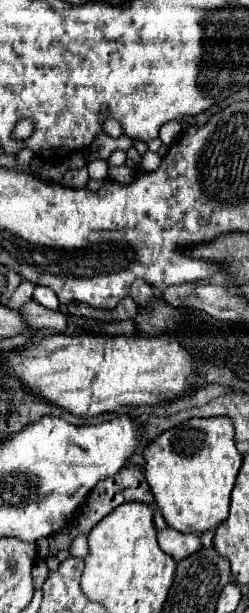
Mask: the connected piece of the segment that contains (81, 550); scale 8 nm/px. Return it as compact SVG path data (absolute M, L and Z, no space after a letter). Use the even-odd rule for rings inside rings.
M78 536L78 538L72 542L70 554L76 556L76 558L80 558L80 560L84 560L84 558L88 556L88 540L86 540L86 536Z

